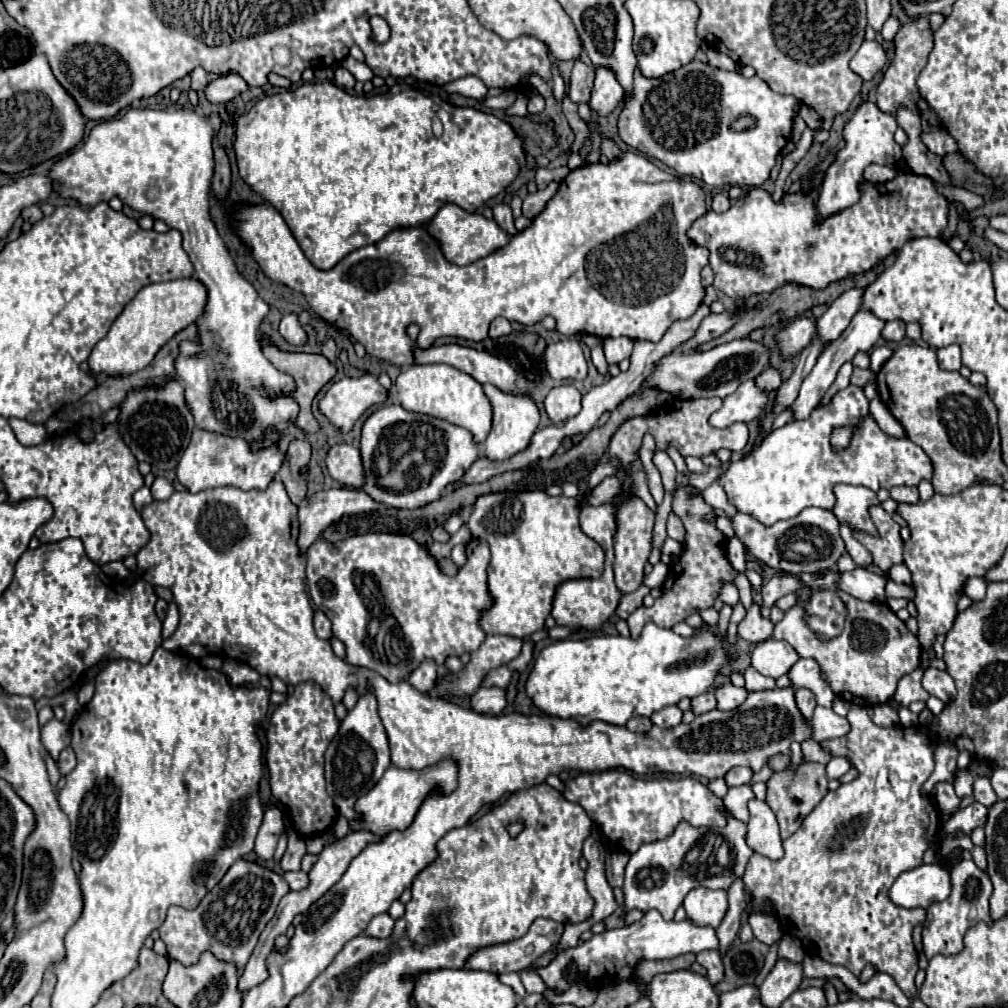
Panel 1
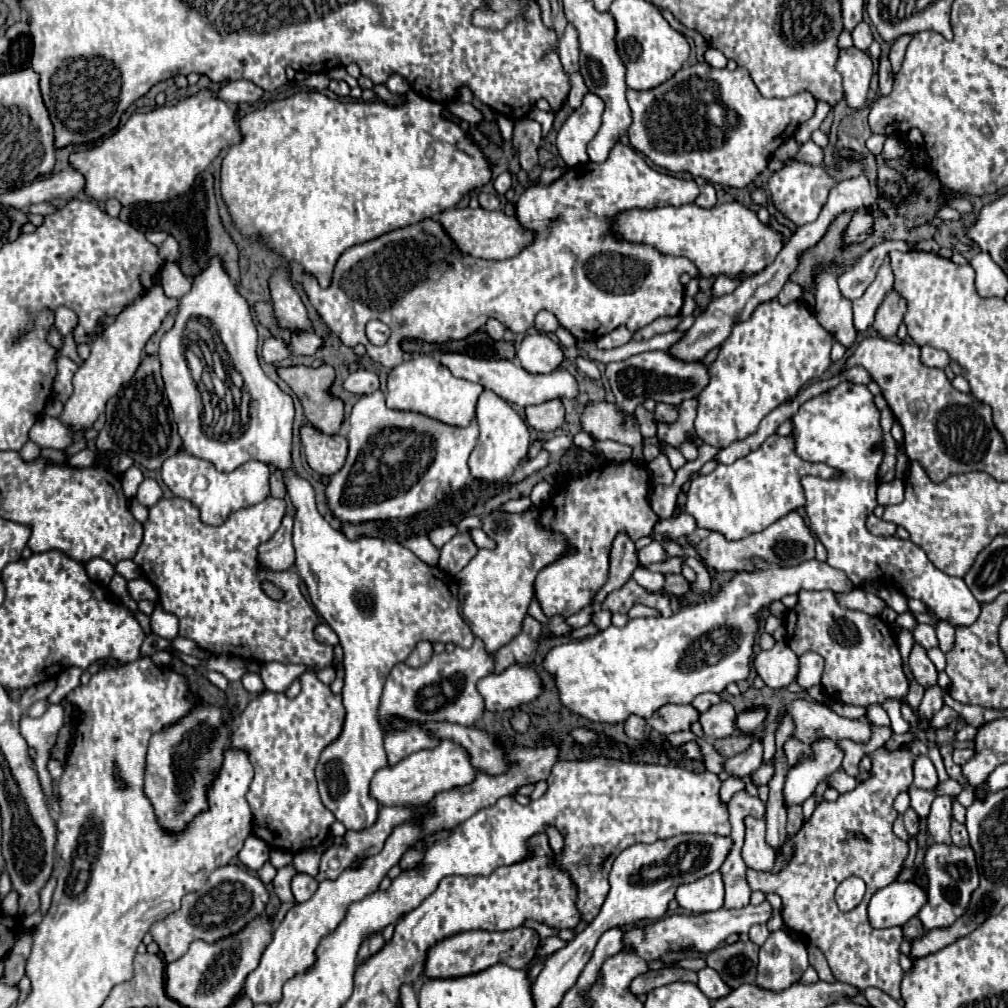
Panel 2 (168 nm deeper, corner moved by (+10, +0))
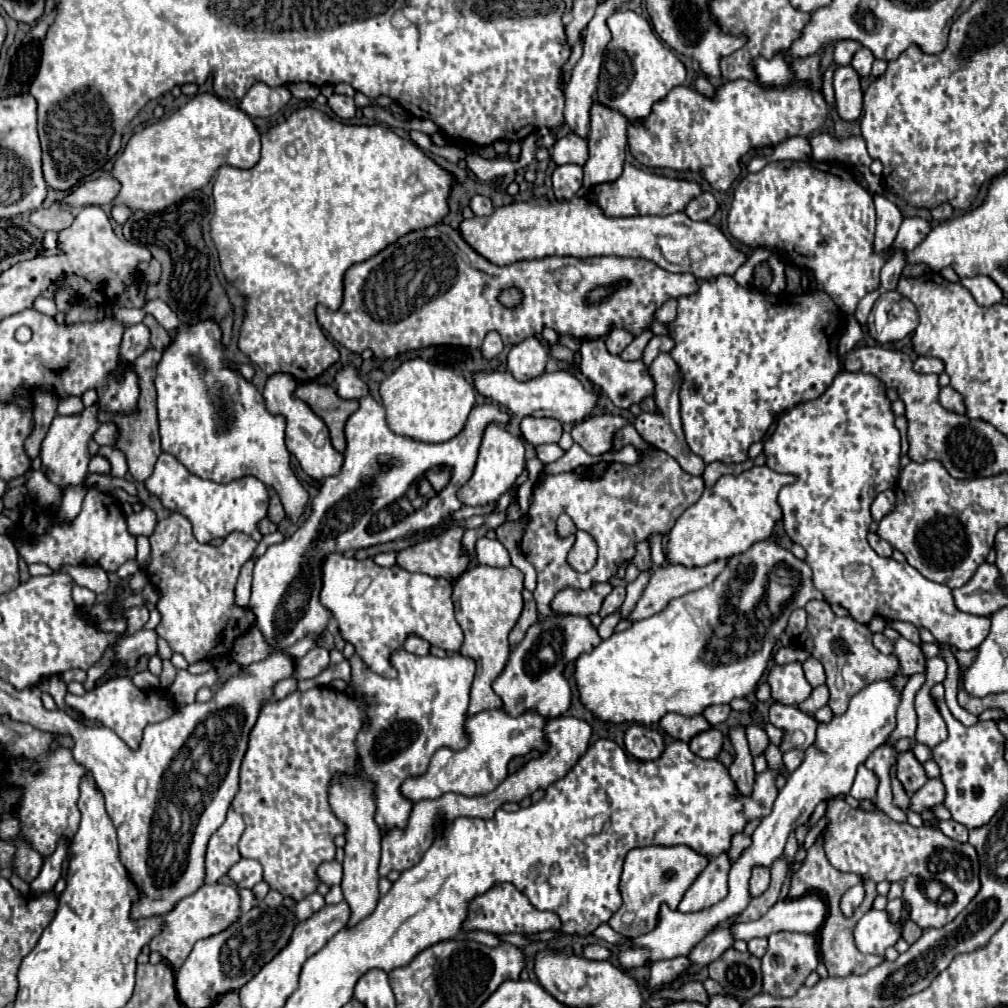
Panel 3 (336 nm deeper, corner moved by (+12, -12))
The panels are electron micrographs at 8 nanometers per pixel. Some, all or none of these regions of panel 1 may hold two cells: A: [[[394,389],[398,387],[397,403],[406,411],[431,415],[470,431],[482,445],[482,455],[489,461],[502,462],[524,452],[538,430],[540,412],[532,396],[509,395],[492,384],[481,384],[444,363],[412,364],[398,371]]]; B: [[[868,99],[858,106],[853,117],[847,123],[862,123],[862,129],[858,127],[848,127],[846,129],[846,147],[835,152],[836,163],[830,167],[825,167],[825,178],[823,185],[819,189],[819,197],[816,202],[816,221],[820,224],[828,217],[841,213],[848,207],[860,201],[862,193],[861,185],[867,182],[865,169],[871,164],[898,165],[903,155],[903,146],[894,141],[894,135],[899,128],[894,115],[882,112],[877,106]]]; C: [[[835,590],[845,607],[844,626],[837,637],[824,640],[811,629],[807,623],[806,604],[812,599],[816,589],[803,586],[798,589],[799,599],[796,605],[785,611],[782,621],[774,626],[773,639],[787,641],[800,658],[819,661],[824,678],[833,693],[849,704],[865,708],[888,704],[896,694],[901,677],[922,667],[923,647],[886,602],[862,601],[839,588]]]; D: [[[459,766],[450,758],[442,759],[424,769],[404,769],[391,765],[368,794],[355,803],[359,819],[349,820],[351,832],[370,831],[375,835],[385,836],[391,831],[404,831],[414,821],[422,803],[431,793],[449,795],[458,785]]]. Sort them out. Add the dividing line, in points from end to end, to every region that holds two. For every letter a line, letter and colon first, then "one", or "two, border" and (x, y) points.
A: two, border (483, 384), (482, 390), (489, 401), (492, 414), (490, 427), (482, 444)
B: one
C: one
D: one

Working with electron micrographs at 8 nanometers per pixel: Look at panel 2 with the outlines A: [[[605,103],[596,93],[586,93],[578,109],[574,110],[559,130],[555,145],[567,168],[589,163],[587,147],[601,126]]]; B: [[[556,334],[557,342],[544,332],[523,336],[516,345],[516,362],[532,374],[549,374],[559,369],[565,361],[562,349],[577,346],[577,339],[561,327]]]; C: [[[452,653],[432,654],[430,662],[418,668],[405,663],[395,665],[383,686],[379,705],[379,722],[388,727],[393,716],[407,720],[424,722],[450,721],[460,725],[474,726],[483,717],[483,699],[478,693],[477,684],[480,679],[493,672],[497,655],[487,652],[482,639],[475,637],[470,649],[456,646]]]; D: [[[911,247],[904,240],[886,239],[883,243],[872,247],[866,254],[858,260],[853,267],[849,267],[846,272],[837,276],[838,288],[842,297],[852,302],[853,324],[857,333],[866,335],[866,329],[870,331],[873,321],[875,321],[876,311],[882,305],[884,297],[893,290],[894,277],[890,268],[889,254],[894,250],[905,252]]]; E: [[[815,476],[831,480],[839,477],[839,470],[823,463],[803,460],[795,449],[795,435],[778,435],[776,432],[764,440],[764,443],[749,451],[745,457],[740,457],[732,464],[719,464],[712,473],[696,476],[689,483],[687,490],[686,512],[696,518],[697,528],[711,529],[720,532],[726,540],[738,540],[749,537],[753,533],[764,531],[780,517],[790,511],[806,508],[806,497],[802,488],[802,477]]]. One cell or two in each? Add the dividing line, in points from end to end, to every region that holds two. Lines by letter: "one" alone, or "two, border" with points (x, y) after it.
A: one
B: one
C: one
D: two, border (887, 257), (864, 292), (852, 302)
E: one

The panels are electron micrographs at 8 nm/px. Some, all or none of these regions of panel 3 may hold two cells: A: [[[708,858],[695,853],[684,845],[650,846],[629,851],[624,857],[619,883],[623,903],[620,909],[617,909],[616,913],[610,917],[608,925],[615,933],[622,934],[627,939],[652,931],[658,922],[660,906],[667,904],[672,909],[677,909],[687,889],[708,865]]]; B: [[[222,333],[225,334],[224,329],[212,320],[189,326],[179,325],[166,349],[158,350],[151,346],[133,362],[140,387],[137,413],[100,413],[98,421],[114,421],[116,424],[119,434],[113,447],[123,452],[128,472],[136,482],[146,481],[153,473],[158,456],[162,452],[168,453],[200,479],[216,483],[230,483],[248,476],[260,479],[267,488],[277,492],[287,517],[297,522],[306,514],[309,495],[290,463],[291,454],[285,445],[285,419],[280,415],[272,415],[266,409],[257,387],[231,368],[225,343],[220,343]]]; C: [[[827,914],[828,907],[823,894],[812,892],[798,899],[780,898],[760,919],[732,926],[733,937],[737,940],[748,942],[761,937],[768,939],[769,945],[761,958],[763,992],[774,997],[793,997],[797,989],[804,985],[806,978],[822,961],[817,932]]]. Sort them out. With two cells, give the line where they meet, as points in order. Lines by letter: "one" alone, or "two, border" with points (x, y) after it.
A: one
B: two, border (163, 350), (156, 365), (154, 380), (156, 416), (162, 451)
C: two, border (816, 933), (781, 931), (774, 932), (767, 938)

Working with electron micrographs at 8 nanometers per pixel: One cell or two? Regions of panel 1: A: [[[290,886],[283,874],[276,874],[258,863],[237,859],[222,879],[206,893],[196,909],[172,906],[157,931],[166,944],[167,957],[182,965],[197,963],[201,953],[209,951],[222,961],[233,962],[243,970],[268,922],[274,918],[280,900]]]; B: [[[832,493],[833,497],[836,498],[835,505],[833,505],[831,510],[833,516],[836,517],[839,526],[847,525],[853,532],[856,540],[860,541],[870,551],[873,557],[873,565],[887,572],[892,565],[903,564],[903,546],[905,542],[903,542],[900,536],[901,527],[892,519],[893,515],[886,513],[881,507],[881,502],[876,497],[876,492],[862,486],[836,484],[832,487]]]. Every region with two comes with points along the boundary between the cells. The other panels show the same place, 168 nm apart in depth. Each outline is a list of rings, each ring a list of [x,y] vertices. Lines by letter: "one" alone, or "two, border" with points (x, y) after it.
A: one
B: two, border (880, 505), (876, 504), (868, 511), (877, 534), (874, 536), (853, 532)

